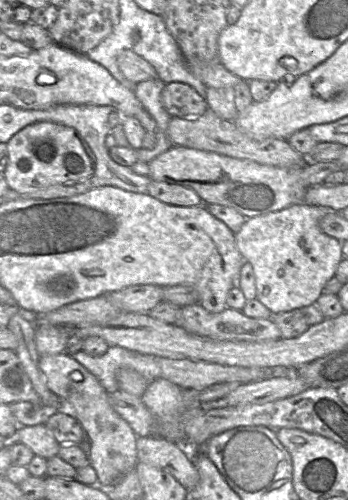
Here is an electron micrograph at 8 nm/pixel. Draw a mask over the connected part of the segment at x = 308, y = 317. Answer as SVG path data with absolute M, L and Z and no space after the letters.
M314 304L288 312L272 315L271 319L280 330L281 338L290 339L301 336L310 327L326 318Z

